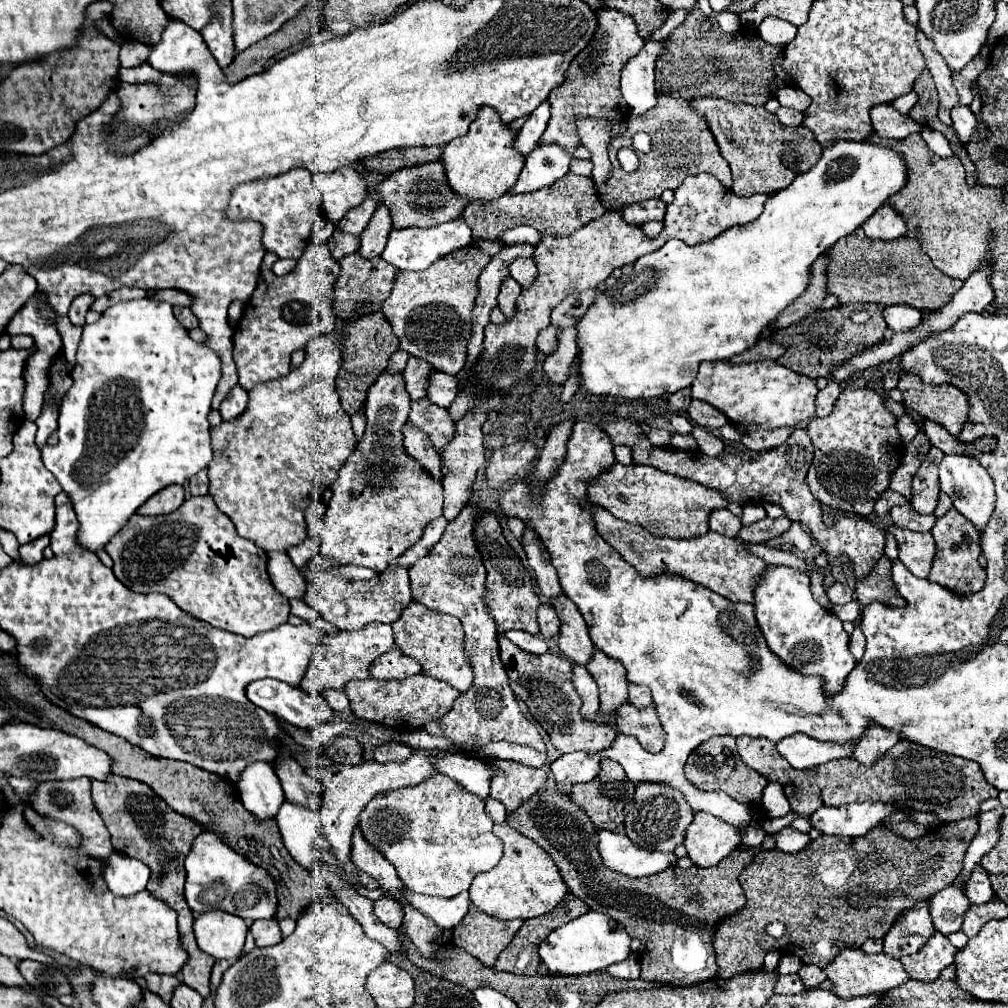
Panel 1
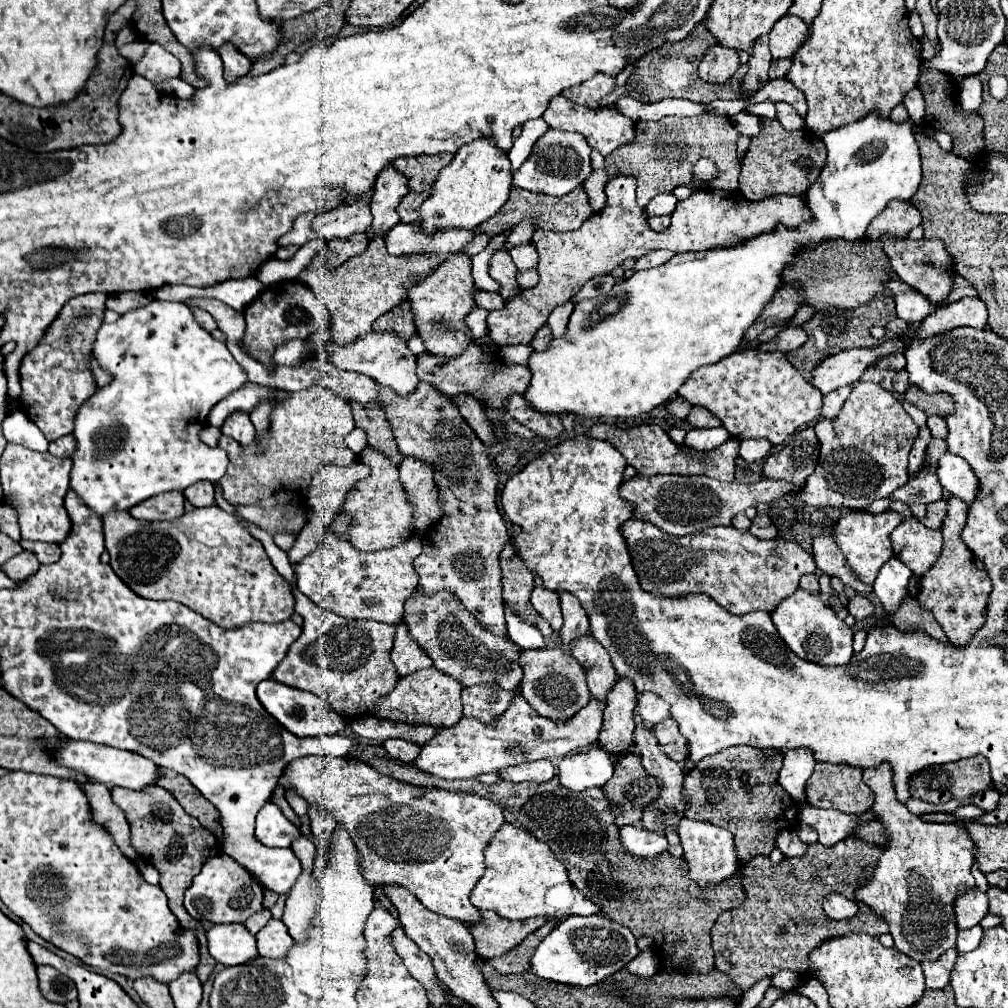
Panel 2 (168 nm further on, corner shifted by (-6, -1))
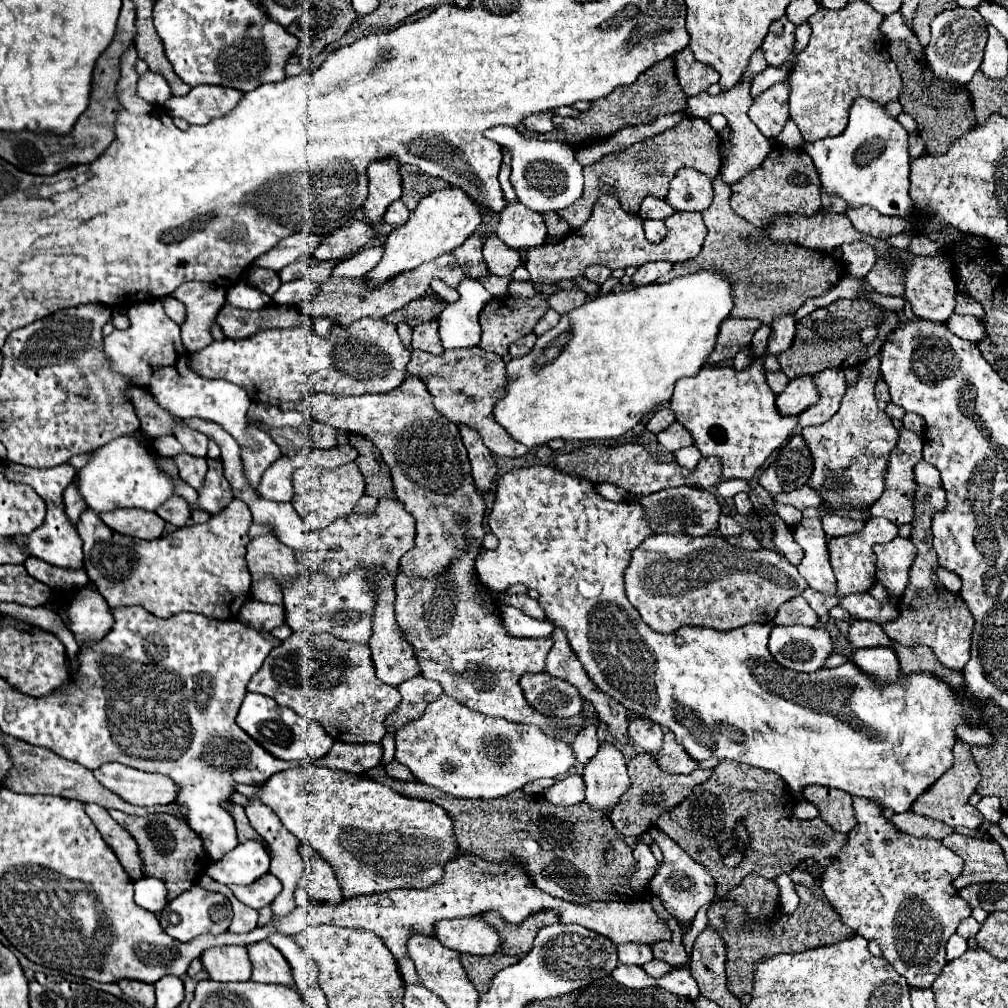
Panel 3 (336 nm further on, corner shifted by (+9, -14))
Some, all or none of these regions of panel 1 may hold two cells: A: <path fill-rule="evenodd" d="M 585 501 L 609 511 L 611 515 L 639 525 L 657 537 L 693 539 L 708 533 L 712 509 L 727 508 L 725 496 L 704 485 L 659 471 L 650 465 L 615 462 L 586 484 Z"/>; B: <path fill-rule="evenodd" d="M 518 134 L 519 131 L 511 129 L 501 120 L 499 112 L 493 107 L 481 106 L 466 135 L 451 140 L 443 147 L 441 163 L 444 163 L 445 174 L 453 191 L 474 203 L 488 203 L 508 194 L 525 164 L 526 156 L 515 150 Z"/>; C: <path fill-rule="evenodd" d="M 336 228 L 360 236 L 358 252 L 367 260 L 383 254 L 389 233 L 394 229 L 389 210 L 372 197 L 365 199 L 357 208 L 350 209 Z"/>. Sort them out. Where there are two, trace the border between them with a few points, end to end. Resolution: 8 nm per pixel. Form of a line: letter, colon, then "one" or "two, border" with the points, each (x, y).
A: one
B: one
C: two, border (379, 203), (370, 220), (360, 236)

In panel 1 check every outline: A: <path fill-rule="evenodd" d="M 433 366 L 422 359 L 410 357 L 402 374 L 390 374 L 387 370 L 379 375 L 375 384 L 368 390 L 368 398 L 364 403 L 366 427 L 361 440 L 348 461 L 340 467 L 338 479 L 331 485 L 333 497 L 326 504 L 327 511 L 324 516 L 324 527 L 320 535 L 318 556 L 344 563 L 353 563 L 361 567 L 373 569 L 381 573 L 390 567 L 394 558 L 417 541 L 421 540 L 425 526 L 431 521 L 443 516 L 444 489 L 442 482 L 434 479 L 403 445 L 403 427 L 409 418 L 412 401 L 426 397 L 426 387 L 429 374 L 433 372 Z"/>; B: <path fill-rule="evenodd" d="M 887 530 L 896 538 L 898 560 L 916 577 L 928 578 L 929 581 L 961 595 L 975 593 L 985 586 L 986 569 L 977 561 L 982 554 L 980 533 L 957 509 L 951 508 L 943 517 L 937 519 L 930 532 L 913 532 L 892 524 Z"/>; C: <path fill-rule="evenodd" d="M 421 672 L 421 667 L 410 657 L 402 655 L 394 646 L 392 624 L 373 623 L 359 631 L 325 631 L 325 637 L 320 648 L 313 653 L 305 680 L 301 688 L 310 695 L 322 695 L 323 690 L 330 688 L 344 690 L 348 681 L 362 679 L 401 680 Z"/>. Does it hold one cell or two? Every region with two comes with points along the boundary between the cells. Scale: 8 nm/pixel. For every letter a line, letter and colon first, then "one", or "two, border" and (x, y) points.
A: two, border (402, 374), (404, 390), (412, 400)
B: two, border (930, 532), (934, 540), (935, 552), (928, 577)
C: two, border (394, 646), (383, 652), (369, 666), (368, 674), (370, 677)

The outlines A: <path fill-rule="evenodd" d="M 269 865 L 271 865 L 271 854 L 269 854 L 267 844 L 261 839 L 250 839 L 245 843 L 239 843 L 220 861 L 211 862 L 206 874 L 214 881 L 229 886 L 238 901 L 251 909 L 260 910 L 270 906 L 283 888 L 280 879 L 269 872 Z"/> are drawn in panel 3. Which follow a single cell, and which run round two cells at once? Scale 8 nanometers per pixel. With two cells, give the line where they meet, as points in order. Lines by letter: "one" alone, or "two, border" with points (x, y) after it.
A: two, border (269, 872), (264, 872), (254, 881), (245, 885), (231, 884), (229, 886)

